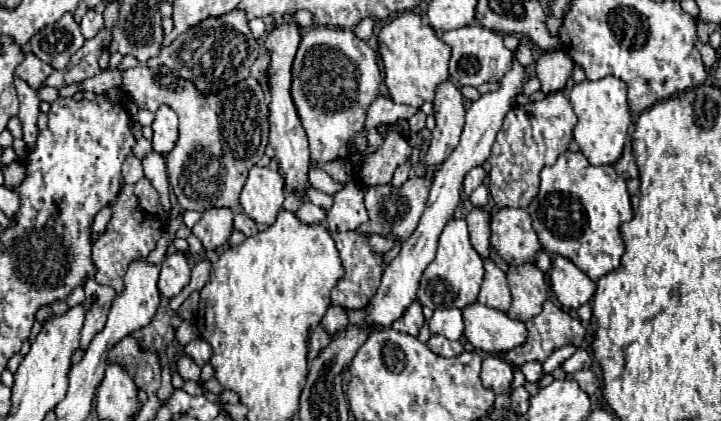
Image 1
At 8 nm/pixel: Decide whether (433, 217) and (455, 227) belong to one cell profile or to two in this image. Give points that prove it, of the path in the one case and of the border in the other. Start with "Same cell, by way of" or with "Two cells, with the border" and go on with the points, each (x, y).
Two cells, with the border (418, 298), (422, 274), (428, 267), (428, 264), (436, 257), (440, 234), (446, 222), (456, 215)

